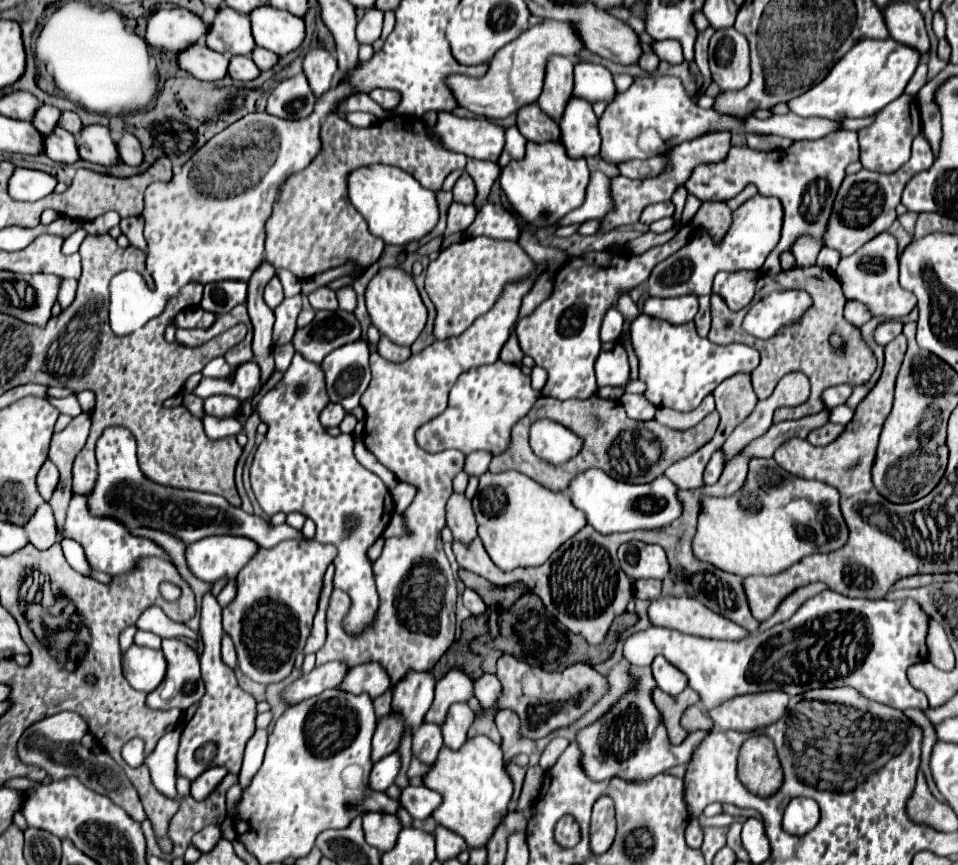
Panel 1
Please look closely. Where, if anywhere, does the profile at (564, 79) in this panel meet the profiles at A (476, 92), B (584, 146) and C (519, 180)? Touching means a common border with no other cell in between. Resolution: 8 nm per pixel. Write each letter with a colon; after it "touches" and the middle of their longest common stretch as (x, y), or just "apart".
A: touches (544, 70)
B: touches (564, 108)
C: apart

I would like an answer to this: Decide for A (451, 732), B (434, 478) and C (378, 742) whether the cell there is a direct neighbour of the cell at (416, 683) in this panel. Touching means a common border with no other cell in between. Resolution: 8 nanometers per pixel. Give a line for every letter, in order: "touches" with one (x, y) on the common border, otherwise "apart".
A: apart
B: touches (408, 673)
C: touches (400, 718)

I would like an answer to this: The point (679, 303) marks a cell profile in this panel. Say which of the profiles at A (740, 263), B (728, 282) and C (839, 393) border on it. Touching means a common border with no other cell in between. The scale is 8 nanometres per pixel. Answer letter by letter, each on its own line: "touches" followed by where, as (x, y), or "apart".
A: touches (673, 296)
B: apart
C: apart

